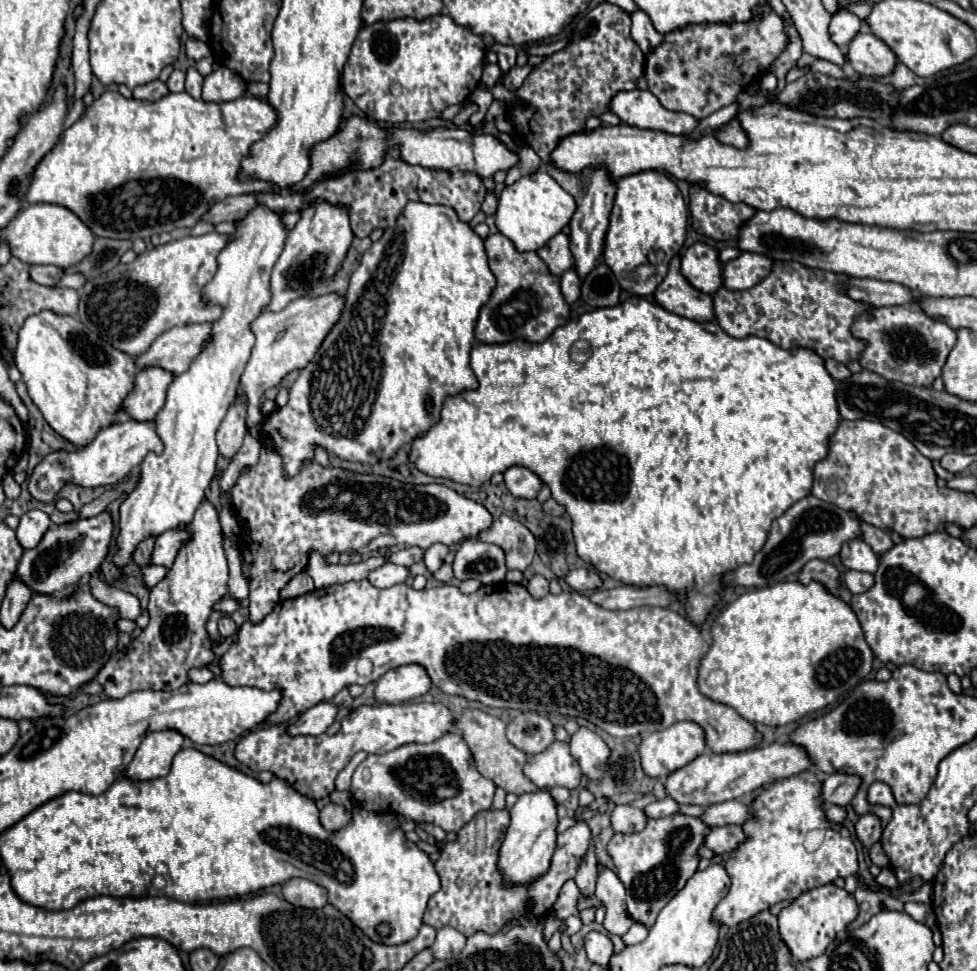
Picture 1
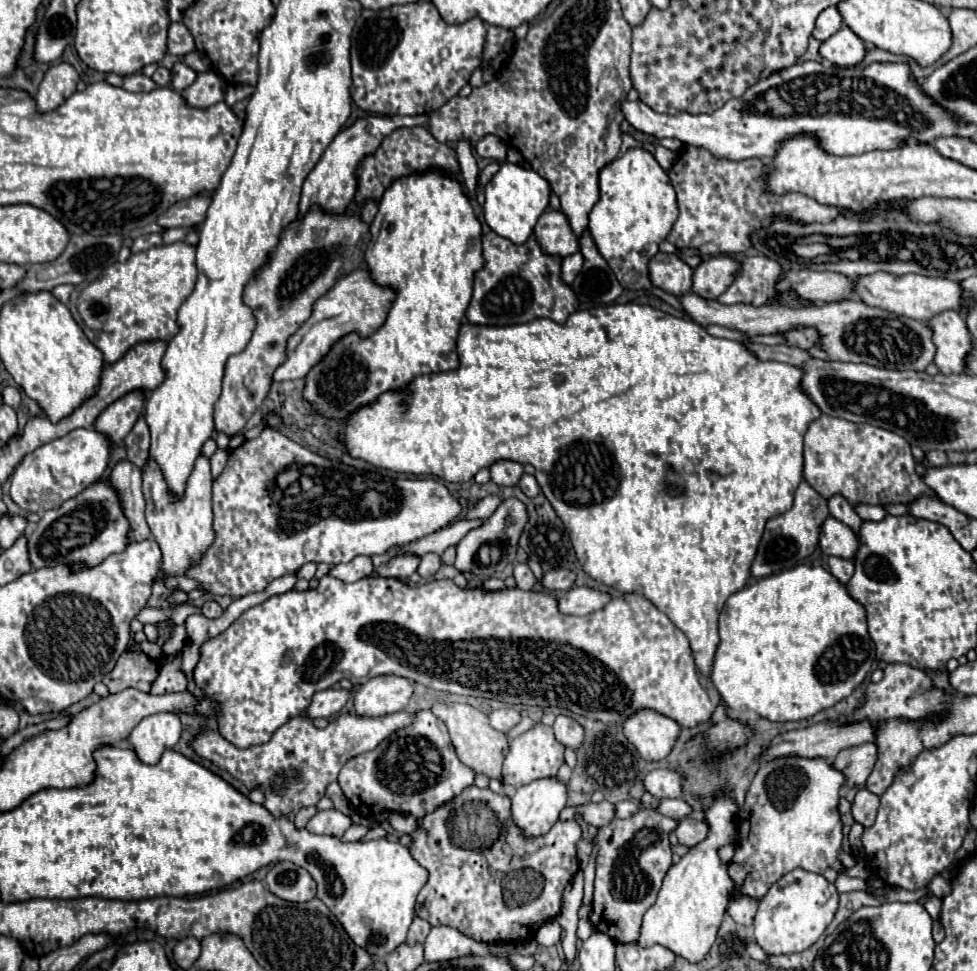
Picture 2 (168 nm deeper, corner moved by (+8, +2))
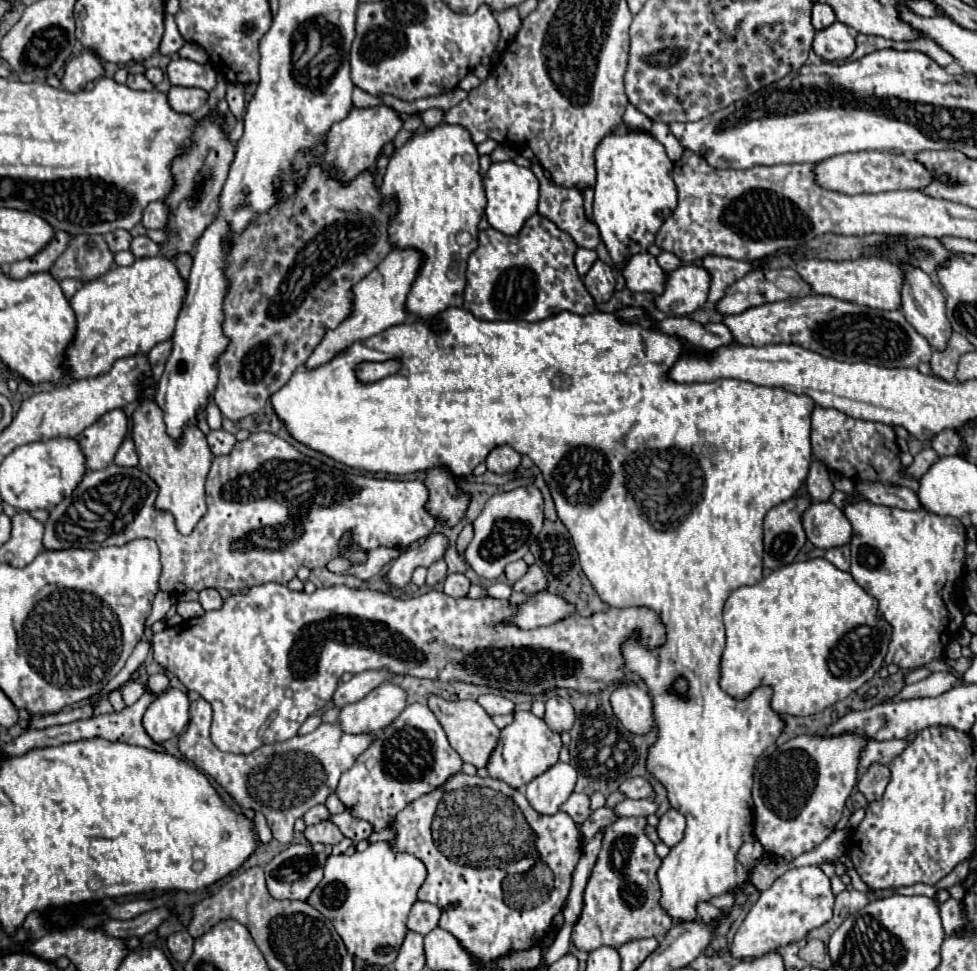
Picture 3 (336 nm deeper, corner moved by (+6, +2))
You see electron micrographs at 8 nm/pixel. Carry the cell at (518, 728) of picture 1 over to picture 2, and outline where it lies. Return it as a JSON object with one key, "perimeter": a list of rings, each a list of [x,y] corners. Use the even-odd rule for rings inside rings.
{"perimeter":[[[512,707],[492,711],[488,717],[490,717],[490,725],[500,733],[508,733],[512,727],[516,727],[520,723],[520,711],[512,709]]]}

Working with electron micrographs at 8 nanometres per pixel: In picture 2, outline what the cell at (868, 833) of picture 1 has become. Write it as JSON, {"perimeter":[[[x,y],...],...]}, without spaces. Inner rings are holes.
{"perimeter":[[[860,789],[856,793],[856,799],[852,803],[852,817],[856,823],[860,823],[862,827],[872,827],[872,823],[876,821],[876,811],[880,805],[880,797],[870,793],[868,789]]]}

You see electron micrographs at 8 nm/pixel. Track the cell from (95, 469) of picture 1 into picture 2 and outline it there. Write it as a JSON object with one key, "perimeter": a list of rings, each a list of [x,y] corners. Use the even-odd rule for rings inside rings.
{"perimeter":[[[74,429],[62,439],[50,441],[36,451],[28,453],[12,475],[10,497],[12,501],[32,513],[46,513],[60,507],[64,501],[76,497],[80,491],[100,481],[110,465],[112,443],[106,435],[96,429]]]}

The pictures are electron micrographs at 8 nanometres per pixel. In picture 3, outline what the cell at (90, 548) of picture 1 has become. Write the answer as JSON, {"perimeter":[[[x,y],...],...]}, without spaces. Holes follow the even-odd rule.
{"perimeter":[[[252,433],[248,439],[236,441],[228,455],[212,457],[212,467],[206,479],[208,511],[190,535],[178,533],[174,517],[154,507],[156,497],[158,485],[138,467],[120,467],[112,463],[106,469],[90,471],[82,477],[82,483],[78,483],[74,495],[50,511],[44,533],[44,549],[98,549],[108,545],[126,545],[128,541],[140,537],[154,539],[162,551],[160,591],[180,597],[190,589],[202,591],[206,587],[236,593],[270,581],[286,585],[292,577],[296,577],[300,567],[324,567],[340,555],[338,539],[348,529],[354,529],[354,541],[360,549],[372,551],[380,545],[404,549],[426,539],[436,527],[436,519],[424,509],[428,489],[422,481],[392,481],[344,473],[302,455],[290,443],[272,433]]]}

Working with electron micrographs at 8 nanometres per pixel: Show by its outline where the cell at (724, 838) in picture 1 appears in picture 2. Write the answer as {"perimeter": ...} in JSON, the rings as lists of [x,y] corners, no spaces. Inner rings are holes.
{"perimeter":[[[686,817],[680,821],[676,835],[678,835],[678,841],[682,845],[694,847],[696,843],[702,843],[708,837],[708,825],[704,821],[694,821],[694,819]]]}

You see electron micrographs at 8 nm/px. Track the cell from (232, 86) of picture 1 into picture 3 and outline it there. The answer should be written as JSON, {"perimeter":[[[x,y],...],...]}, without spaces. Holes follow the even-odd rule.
{"perimeter":[[[170,87],[168,93],[168,103],[174,111],[184,113],[184,115],[192,115],[204,109],[208,93],[202,89],[194,89],[194,87]]]}

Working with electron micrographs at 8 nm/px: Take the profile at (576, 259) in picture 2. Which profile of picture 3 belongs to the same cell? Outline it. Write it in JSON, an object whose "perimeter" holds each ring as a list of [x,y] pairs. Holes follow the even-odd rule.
{"perimeter":[[[580,247],[580,249],[576,251],[574,261],[576,261],[576,269],[578,269],[580,277],[586,275],[586,271],[596,263],[596,259],[598,259],[598,255],[596,255],[596,251],[592,251],[592,249],[582,249],[582,247]]]}

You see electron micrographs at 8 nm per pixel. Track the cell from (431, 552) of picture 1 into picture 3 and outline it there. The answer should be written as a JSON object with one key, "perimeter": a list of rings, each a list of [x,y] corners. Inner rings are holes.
{"perimeter":[[[438,561],[438,563],[432,563],[430,567],[428,567],[428,577],[426,577],[426,585],[428,587],[434,587],[436,583],[440,583],[440,581],[444,581],[446,579],[446,563],[444,561]]]}

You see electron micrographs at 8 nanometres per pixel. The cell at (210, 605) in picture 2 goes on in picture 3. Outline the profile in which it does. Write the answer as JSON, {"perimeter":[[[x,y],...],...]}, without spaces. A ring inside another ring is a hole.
{"perimeter":[[[208,587],[208,589],[202,589],[202,591],[200,591],[198,603],[200,603],[206,611],[212,611],[212,609],[220,609],[220,607],[222,607],[222,597],[220,597],[218,589]]]}

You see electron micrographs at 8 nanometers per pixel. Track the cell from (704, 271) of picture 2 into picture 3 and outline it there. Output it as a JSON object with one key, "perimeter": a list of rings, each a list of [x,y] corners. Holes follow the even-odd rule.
{"perimeter":[[[682,265],[666,275],[664,291],[654,297],[656,309],[666,315],[688,315],[708,299],[710,275],[700,265]]]}

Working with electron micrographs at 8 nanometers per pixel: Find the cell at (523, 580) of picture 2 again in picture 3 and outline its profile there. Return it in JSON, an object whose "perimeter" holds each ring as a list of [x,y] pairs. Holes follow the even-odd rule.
{"perimeter":[[[518,559],[518,561],[512,561],[512,563],[506,565],[504,575],[506,575],[506,579],[508,579],[510,583],[516,583],[516,581],[526,573],[526,569],[528,569],[528,565],[526,565],[522,559]]]}

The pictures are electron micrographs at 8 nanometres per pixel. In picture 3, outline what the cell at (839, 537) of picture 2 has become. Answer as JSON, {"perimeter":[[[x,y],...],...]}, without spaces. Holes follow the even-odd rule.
{"perimeter":[[[830,501],[810,503],[810,507],[802,513],[802,525],[808,541],[822,549],[846,545],[852,537],[850,521]]]}

